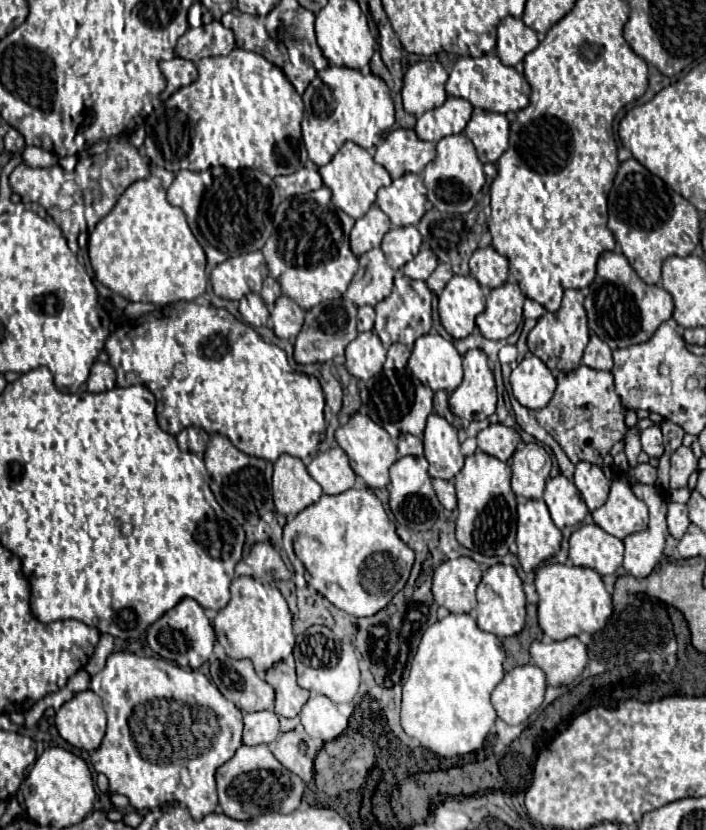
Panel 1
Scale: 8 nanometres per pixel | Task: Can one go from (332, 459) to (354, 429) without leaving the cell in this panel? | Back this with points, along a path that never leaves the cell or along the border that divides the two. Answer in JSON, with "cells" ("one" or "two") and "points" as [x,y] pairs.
{"cells":"two","points":[[338,446],[340,446],[346,452],[352,471],[354,471],[354,473],[361,478]]}

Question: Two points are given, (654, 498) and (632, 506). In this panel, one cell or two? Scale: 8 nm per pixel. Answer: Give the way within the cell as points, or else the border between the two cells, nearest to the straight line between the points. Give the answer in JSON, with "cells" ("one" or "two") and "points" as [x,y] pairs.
{"cells":"two","points":[[623,540],[628,535],[632,535],[632,533],[645,531],[649,523],[648,506],[642,499],[636,497],[636,494],[632,491],[632,483]]}

